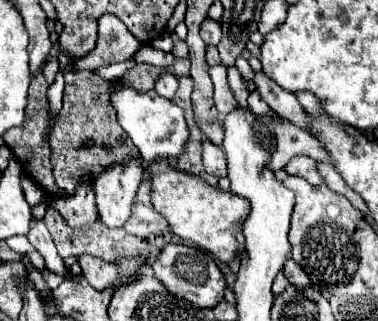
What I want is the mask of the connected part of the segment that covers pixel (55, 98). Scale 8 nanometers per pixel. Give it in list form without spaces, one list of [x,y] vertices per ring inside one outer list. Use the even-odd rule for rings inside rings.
[[[64,67],[60,68],[55,77],[55,82],[49,86],[47,91],[48,103],[50,105],[50,117],[55,117],[62,109],[63,91],[65,87]]]

